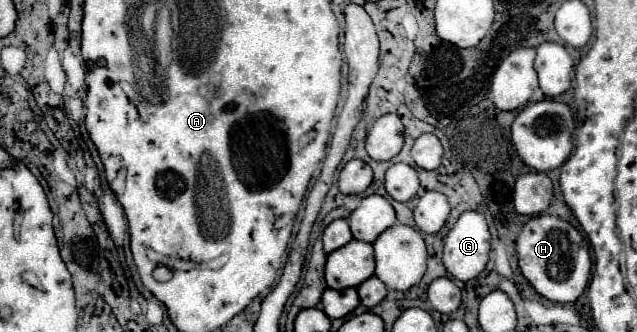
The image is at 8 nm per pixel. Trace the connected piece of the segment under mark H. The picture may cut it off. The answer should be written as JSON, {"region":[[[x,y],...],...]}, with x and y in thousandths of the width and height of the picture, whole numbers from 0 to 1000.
{"region":[[[840,651],[821,681],[812,717],[812,771],[818,825],[849,892],[865,910],[903,910],[915,886],[928,831],[925,735],[903,681],[871,651]]]}

